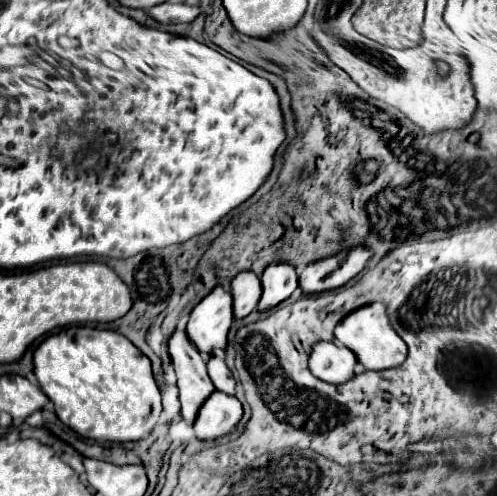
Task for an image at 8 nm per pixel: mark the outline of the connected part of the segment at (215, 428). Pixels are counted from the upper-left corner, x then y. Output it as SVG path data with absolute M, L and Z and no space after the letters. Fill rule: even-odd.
M214 391L196 415L194 433L200 439L216 439L238 429L242 419L242 403L228 393Z

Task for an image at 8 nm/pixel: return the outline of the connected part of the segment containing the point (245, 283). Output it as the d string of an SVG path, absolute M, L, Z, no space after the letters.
M240 271L230 283L234 295L234 317L242 319L256 309L262 293L262 281L254 271Z

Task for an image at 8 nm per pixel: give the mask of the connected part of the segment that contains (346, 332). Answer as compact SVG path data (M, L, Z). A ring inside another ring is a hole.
M372 303L372 305L356 309L354 313L350 313L346 319L342 319L338 323L334 335L336 335L336 341L340 345L346 345L348 349L354 351L358 363L364 369L372 369L372 371L398 367L406 359L406 353L408 353L406 343L392 329L392 325L388 321L388 315L386 315L386 307L382 303Z

